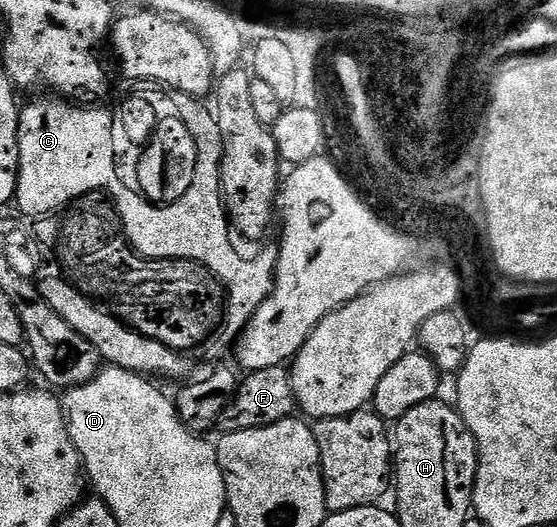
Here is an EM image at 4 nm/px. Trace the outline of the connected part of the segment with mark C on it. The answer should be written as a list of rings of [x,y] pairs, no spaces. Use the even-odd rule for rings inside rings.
[[[50,96],[54,98],[34,98],[30,103],[23,105],[18,112],[18,193],[16,195],[16,206],[19,211],[21,210],[45,210],[50,209],[52,206],[57,206],[59,202],[65,202],[66,198],[70,198],[71,195],[78,194],[89,187],[104,186],[110,187],[110,191],[113,191],[114,196],[118,200],[118,205],[122,209],[122,214],[125,215],[126,226],[129,226],[130,237],[134,239],[134,243],[137,243],[138,247],[141,247],[142,251],[146,251],[146,254],[154,254],[156,257],[161,255],[185,255],[187,257],[201,258],[202,261],[209,263],[209,266],[214,267],[214,270],[218,271],[218,274],[225,278],[227,284],[230,287],[231,294],[231,308],[230,308],[230,331],[237,334],[242,333],[242,329],[245,328],[247,322],[253,314],[258,311],[260,304],[264,304],[264,300],[270,295],[270,289],[274,286],[274,267],[278,264],[277,253],[273,249],[266,250],[263,254],[258,254],[255,258],[241,258],[238,255],[238,250],[234,247],[235,239],[232,237],[232,231],[230,229],[230,219],[226,217],[226,203],[222,200],[222,133],[220,128],[216,124],[210,126],[206,122],[199,122],[194,120],[190,122],[190,127],[196,140],[198,140],[198,172],[196,176],[192,176],[190,185],[180,196],[176,196],[176,202],[169,202],[164,208],[151,208],[147,207],[145,202],[140,202],[138,198],[134,198],[133,194],[127,193],[126,190],[119,186],[119,183],[115,179],[114,168],[111,165],[111,139],[110,139],[110,122],[106,114],[98,113],[93,105],[90,104],[75,104],[73,101],[67,100],[61,96]],[[206,186],[204,194],[198,194],[200,188]]]

